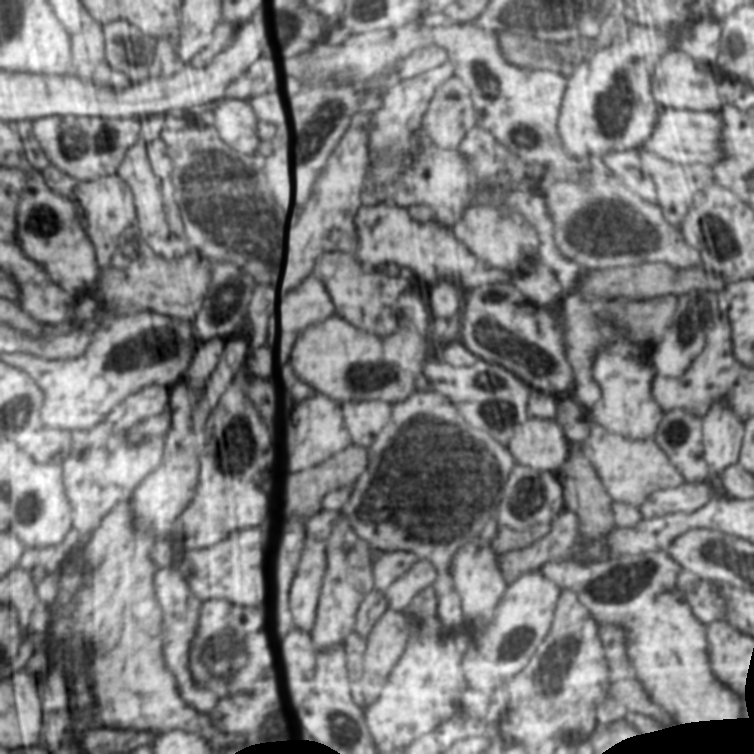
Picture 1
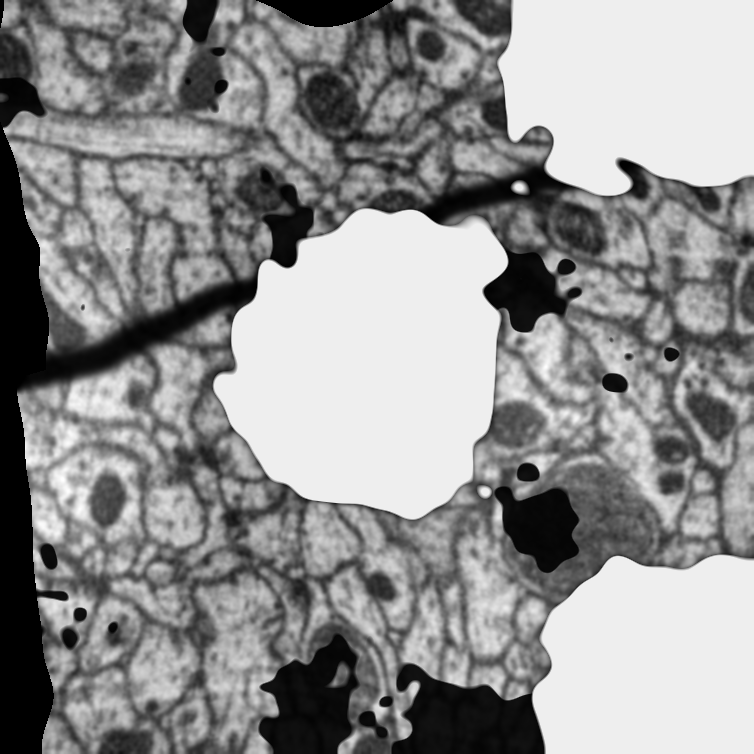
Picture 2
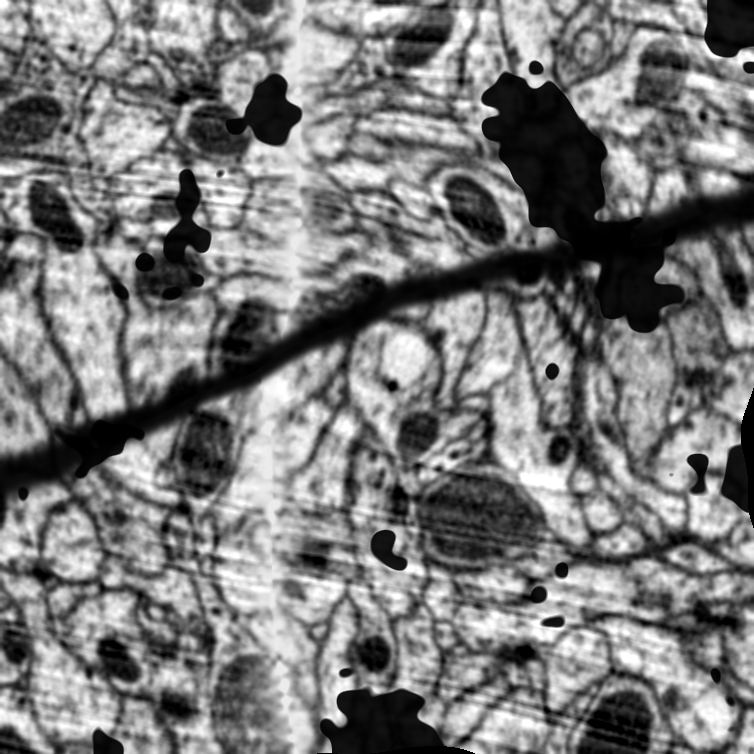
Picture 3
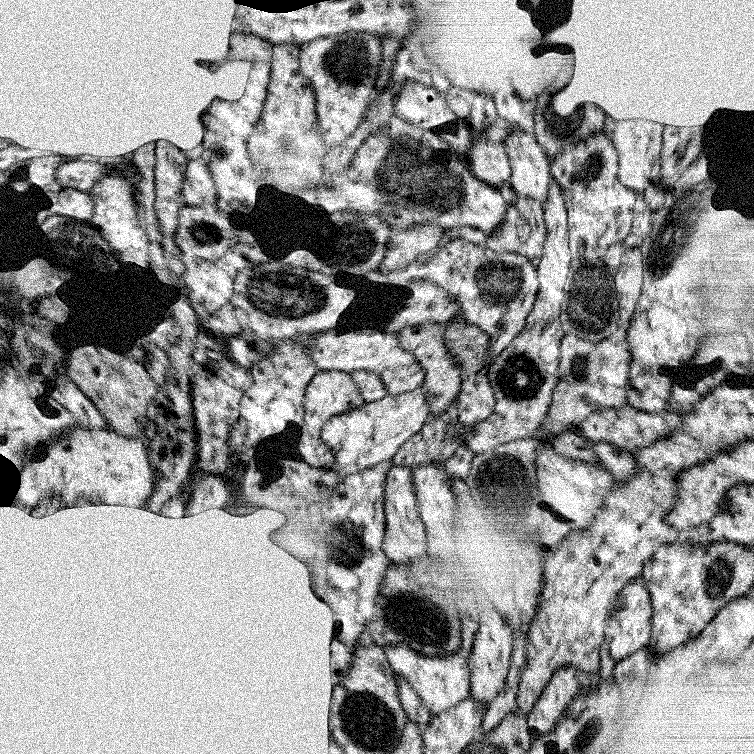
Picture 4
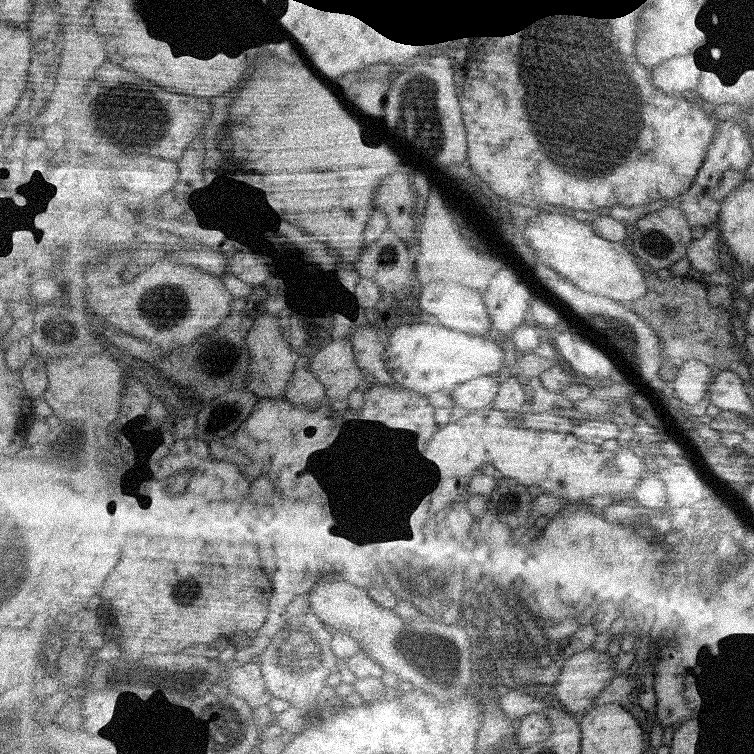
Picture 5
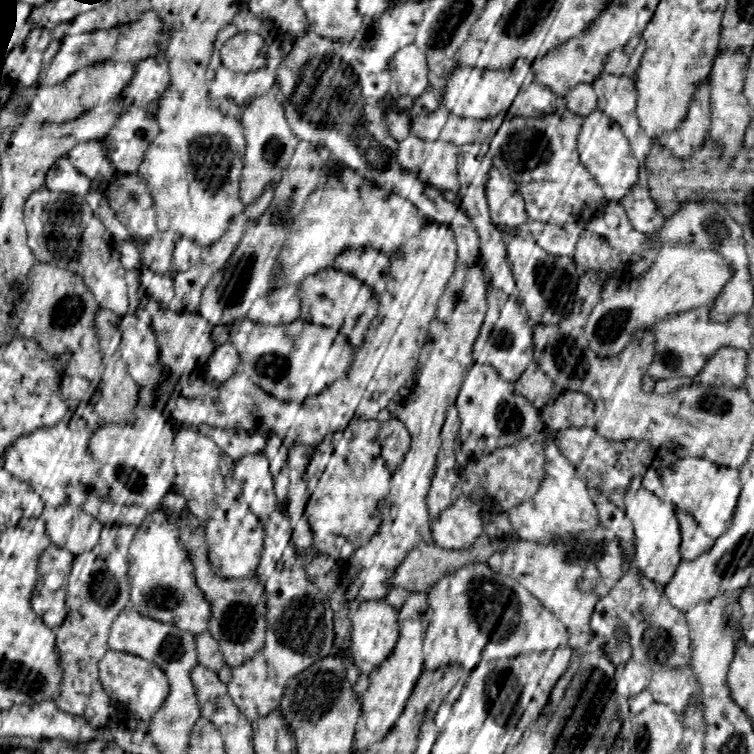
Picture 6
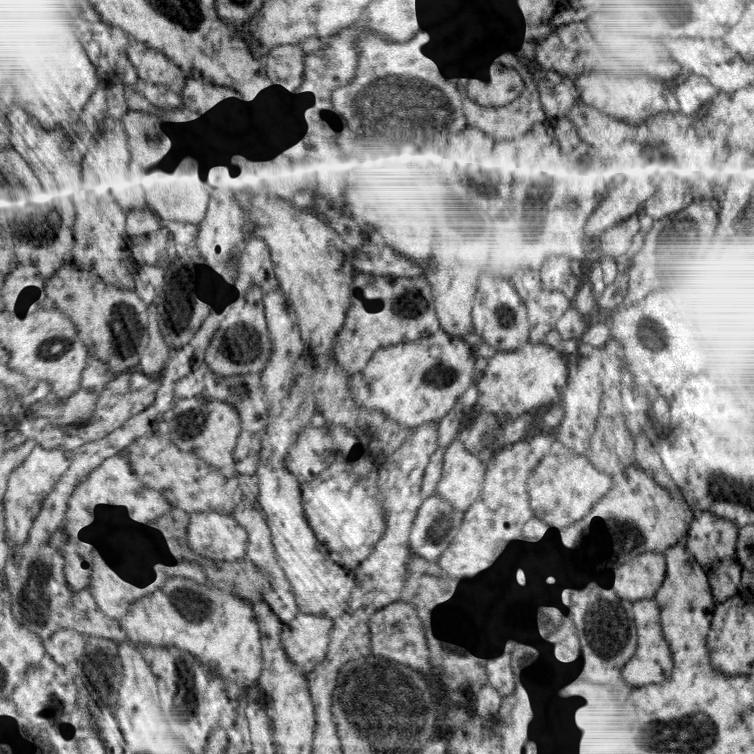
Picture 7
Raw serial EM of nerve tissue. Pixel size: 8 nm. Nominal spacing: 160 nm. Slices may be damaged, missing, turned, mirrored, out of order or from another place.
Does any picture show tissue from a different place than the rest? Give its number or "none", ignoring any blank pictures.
5

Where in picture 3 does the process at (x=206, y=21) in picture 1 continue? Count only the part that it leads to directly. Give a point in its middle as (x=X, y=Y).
(x=265, y=161)

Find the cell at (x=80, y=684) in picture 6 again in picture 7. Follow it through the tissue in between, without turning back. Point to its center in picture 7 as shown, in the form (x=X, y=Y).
(x=607, y=624)

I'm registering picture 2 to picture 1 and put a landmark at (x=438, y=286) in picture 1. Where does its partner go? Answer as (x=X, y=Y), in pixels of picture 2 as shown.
(x=642, y=337)

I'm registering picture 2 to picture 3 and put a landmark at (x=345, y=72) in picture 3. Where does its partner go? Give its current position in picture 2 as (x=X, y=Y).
(x=468, y=83)

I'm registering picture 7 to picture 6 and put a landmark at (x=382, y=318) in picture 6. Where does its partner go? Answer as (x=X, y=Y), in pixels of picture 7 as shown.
(x=349, y=325)

